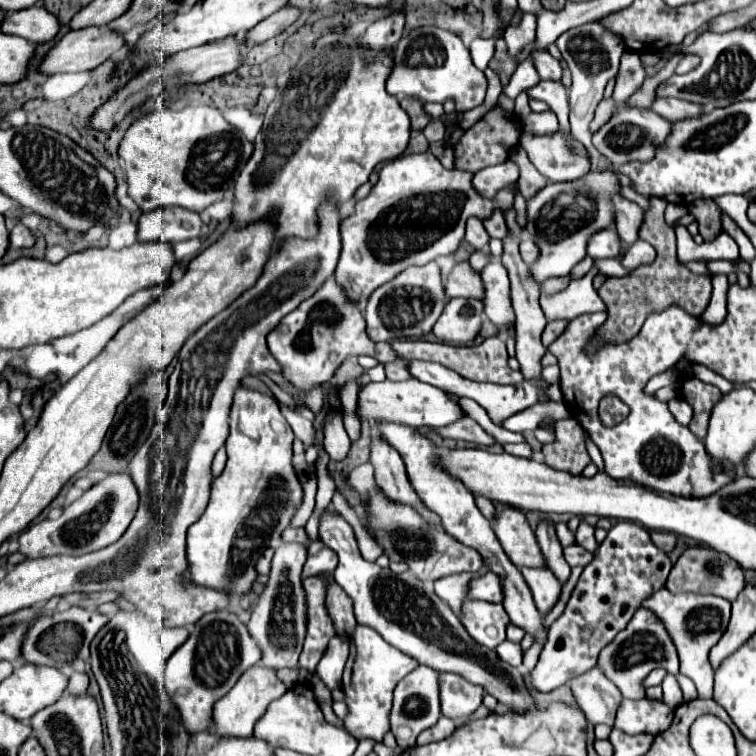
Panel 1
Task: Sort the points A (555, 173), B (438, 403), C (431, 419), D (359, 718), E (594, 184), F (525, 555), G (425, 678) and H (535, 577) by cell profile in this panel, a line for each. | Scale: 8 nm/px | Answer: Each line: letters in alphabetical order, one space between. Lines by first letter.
A
B C
D
E
F
G
H

